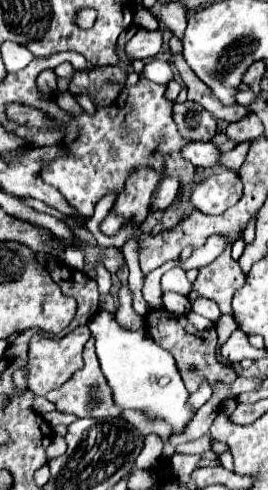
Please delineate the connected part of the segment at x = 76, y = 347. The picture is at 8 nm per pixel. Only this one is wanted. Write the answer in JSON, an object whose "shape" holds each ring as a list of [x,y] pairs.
{"shape":[[[78,326],[70,334],[60,340],[52,340],[44,334],[34,334],[28,346],[28,362],[26,362],[26,384],[36,396],[46,396],[50,390],[62,386],[72,378],[76,370],[82,368],[82,348],[90,338],[88,326]]]}

